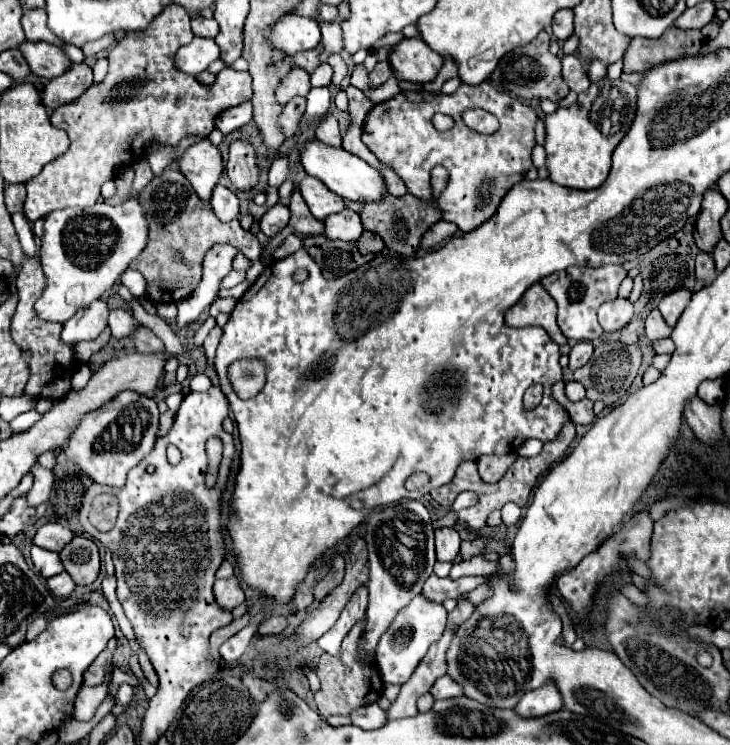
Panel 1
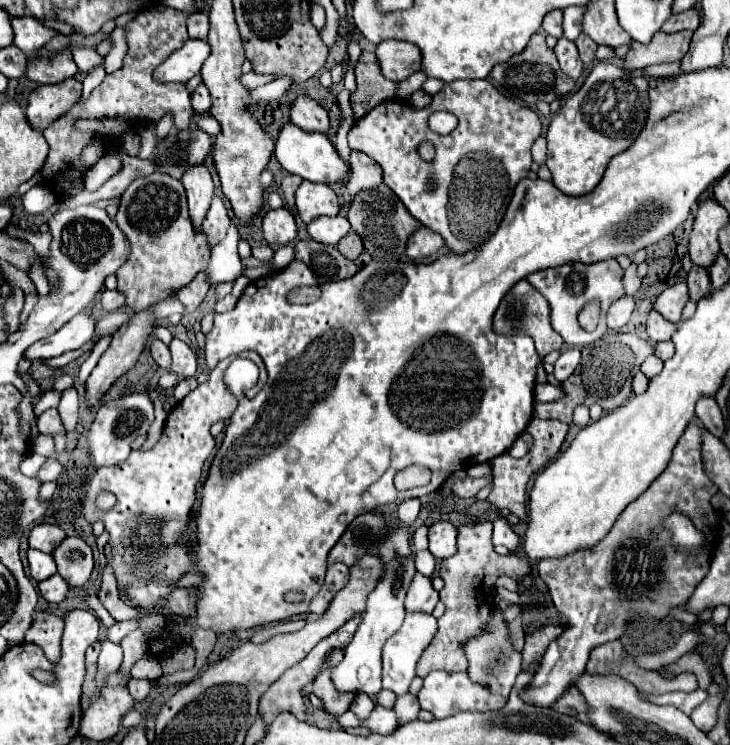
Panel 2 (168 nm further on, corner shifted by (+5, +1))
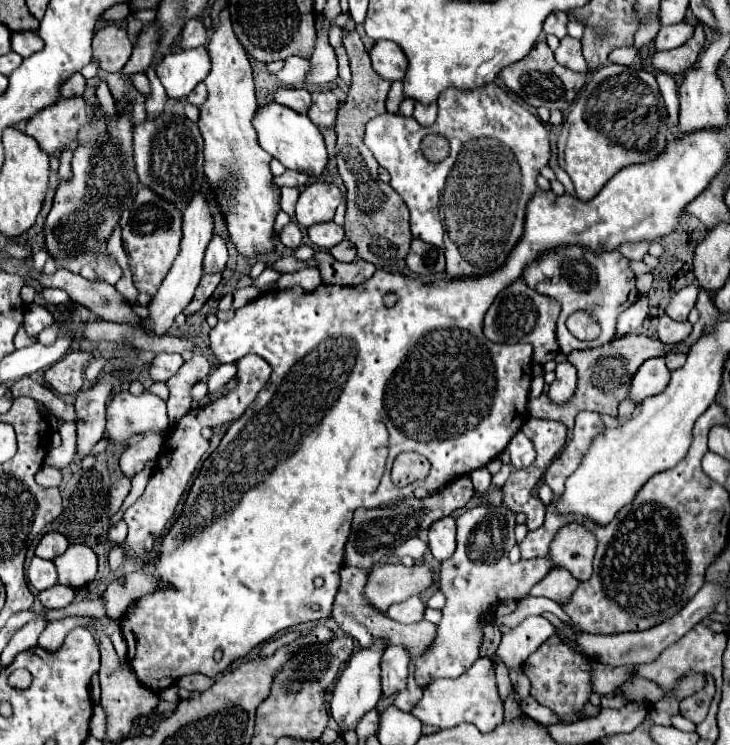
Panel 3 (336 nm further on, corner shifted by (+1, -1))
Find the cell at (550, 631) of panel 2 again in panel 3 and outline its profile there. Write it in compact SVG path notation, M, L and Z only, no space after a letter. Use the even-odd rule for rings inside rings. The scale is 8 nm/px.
M550 636L534 654L528 656L524 672L532 682L530 696L538 704L550 708L554 714L560 714L562 724L578 722L578 712L588 704L592 696L592 662L588 656L576 652L560 636Z

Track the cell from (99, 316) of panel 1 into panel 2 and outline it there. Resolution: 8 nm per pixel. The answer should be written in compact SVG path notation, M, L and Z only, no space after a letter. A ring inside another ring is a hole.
M80 312L68 324L64 324L64 328L60 328L52 336L32 344L24 352L24 358L30 360L30 362L38 360L38 358L48 360L48 358L56 358L56 356L60 356L60 354L64 354L68 350L76 350L76 348L80 348L82 344L86 344L92 338L94 326L96 326L96 320L90 314Z

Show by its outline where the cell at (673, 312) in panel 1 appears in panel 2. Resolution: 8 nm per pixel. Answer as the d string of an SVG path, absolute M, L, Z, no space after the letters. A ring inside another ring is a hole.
M678 282L678 284L666 288L666 290L658 296L658 300L654 302L654 310L660 312L666 320L678 324L680 318L682 318L682 310L684 310L688 298L690 298L690 296L688 296L686 282Z

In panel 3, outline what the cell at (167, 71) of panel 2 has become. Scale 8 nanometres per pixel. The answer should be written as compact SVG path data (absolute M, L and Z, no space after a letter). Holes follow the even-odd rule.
M204 46L182 52L168 52L156 66L156 74L170 98L188 96L210 72L210 56Z

